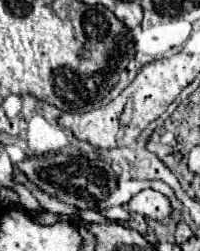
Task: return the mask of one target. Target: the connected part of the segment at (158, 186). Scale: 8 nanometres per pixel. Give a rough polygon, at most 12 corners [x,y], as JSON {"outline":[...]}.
{"outline":[[31,155],[17,169],[79,209],[127,205],[151,187],[183,209],[165,181],[131,181],[107,161]]}

